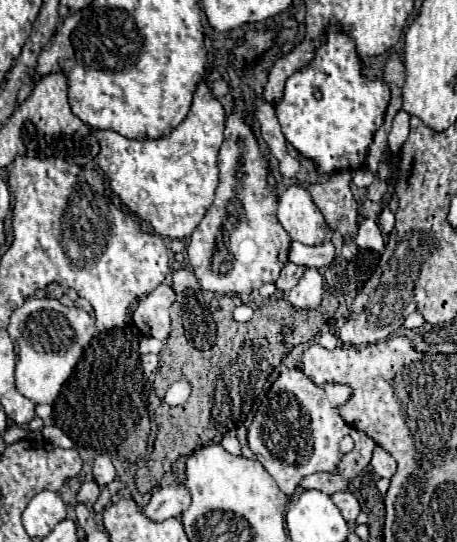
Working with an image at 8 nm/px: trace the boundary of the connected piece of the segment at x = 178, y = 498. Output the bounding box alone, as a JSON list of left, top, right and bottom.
[143,457,191,522]

